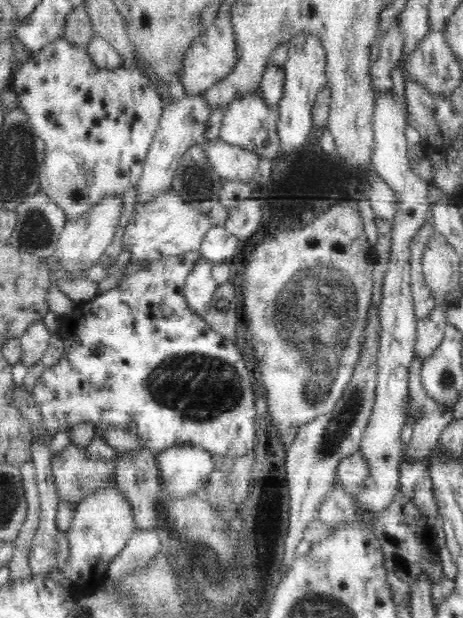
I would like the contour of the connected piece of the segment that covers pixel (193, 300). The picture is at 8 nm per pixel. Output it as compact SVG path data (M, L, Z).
M199 256L195 267L188 273L183 290L184 298L188 301L188 307L200 317L204 316L208 304L212 302L213 292L217 283L212 277L213 262L206 257Z

